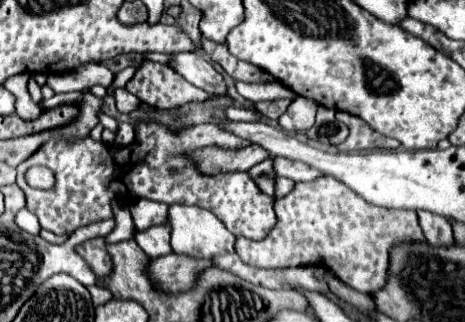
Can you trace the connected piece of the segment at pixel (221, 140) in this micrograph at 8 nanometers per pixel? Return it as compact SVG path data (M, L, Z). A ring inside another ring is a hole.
M138 124L136 140L130 146L108 146L104 142L94 142L92 138L76 140L72 144L64 140L50 140L40 148L30 160L18 166L18 186L28 198L28 210L32 210L40 226L54 234L68 234L80 226L96 220L112 218L110 202L122 196L126 202L134 198L148 198L164 204L194 204L216 214L224 226L234 236L244 236L252 240L262 240L276 224L274 200L268 200L256 184L252 184L246 172L232 172L220 176L200 176L192 164L186 164L184 152L192 152L202 146L222 146L222 148L244 148L250 142L234 136L216 124L184 126L178 134L158 124ZM32 166L46 166L54 172L56 184L50 190L32 188L26 182L26 172Z

